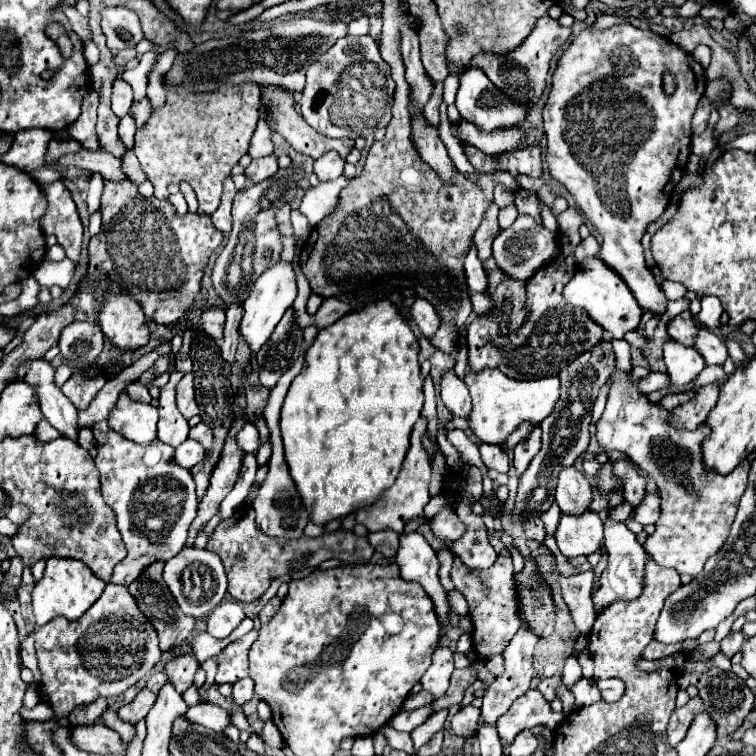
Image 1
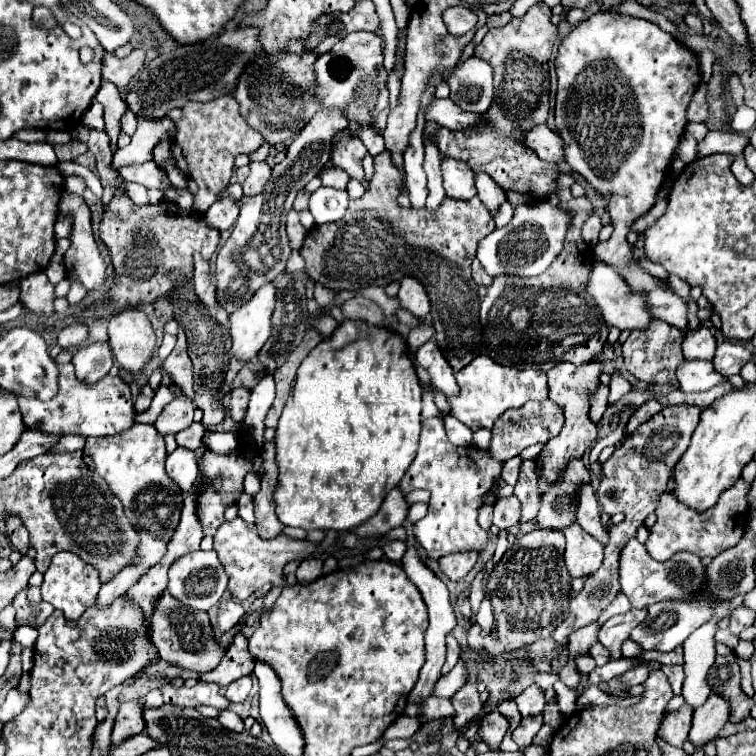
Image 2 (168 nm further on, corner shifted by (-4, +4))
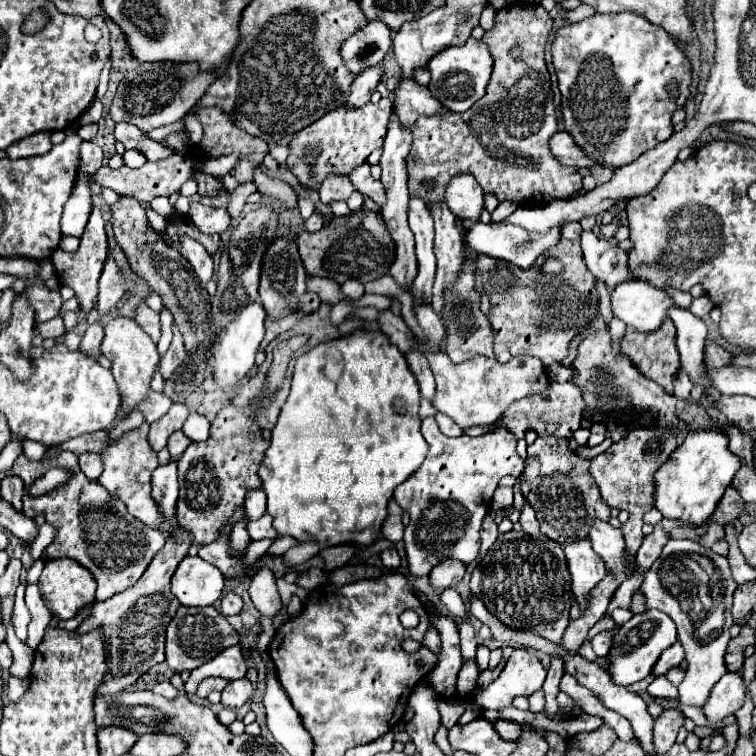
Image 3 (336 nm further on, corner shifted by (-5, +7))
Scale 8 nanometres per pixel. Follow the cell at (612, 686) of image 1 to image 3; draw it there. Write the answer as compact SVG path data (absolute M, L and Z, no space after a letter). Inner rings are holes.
M677 640L673 646L669 646L661 656L659 656L659 660L657 660L657 664L655 664L655 668L653 668L653 674L655 676L661 676L661 674L665 674L669 668L673 668L673 666L677 666L681 660L685 658L685 652L683 652L683 646L681 646L681 642Z

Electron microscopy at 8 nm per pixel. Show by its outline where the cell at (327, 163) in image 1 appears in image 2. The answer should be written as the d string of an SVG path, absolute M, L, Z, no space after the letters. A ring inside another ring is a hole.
M332 165L332 169L324 169L322 175L322 185L326 187L334 187L334 189L346 189L346 183L348 183L348 173L344 173L344 169L338 169L336 165Z

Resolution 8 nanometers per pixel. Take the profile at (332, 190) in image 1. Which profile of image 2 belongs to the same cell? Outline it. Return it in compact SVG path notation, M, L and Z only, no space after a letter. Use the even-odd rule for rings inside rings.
M320 187L310 195L310 211L316 223L338 221L348 205L348 193L332 187Z

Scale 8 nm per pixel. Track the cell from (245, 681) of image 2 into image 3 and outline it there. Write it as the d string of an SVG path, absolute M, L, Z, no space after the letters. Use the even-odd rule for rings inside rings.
M247 678L241 680L233 680L229 682L229 686L221 692L221 704L225 708L239 708L243 704L247 704L247 700L253 694L253 686Z

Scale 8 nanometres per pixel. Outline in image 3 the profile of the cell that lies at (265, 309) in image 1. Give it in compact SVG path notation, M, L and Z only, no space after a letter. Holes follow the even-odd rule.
M253 302L251 306L247 306L243 312L237 314L237 318L227 326L227 330L223 332L223 338L219 340L215 352L213 352L213 380L215 384L225 390L225 388L235 388L241 384L241 380L247 378L247 374L251 372L251 368L255 366L255 354L259 348L259 342L263 340L265 334L265 308L259 302Z

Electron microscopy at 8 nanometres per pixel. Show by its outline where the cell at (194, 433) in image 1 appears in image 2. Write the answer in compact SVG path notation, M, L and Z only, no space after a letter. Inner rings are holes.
M192 423L188 429L184 429L184 431L180 431L180 433L176 435L176 441L178 441L178 445L182 445L182 447L186 447L186 449L196 451L196 449L202 447L202 437L204 437L204 433L206 433L206 429L204 429L202 423Z

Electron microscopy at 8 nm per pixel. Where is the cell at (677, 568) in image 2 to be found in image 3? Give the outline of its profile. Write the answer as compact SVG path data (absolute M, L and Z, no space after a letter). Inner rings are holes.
M673 540L673 548L657 558L645 574L641 592L645 594L647 608L661 610L673 618L679 642L685 648L689 668L685 680L679 684L679 702L689 706L705 706L711 688L727 672L723 656L729 642L729 628L735 622L731 616L733 592L737 584L731 576L727 556L715 554L691 540Z

